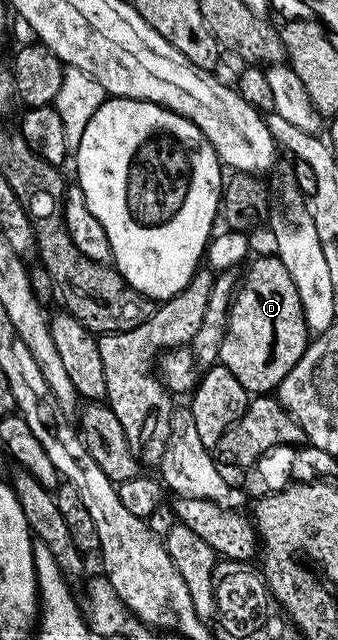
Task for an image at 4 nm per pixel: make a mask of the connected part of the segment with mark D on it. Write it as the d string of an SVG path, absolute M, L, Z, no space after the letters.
M274 253L253 259L249 260L250 268L247 269L246 276L240 279L240 286L230 300L230 316L226 322L226 332L218 350L218 358L221 366L232 369L236 381L240 381L246 391L270 393L280 386L284 377L288 377L292 365L300 361L312 332L307 329L304 321L304 309L300 305L300 293L296 293L296 281L292 281L292 273L284 269L284 261L280 261Z

